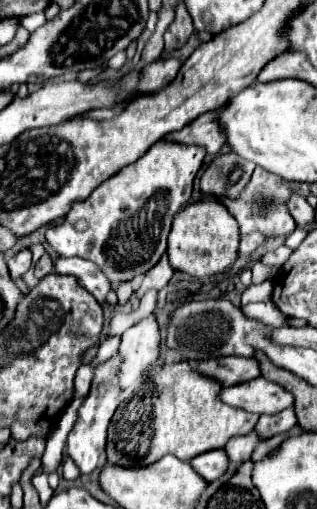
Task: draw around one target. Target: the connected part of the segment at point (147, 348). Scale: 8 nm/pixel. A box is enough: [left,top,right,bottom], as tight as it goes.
[118,315,161,392]

